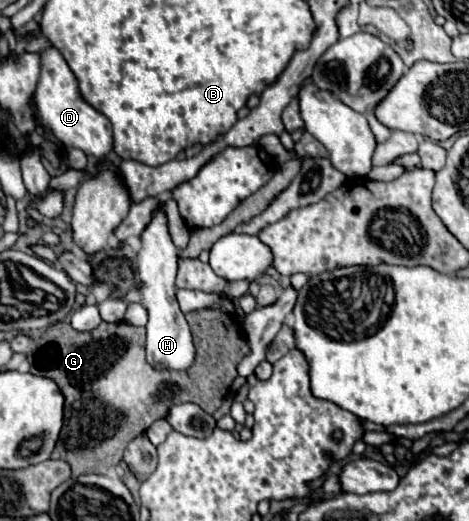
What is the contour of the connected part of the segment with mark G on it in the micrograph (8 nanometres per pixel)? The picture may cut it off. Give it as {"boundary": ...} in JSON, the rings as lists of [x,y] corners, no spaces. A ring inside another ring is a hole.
{"boundary":[[[199,309],[195,313],[187,315],[187,321],[191,325],[193,343],[197,349],[195,363],[187,371],[159,371],[151,367],[145,361],[145,327],[133,327],[125,321],[119,323],[101,323],[97,329],[79,333],[75,331],[67,321],[51,325],[29,349],[27,357],[31,363],[31,373],[41,377],[51,377],[55,381],[65,397],[63,403],[63,429],[59,433],[59,441],[55,445],[55,451],[51,453],[51,459],[63,459],[71,465],[73,477],[79,477],[83,473],[95,473],[105,475],[109,467],[115,467],[121,457],[125,445],[135,439],[137,435],[145,433],[147,427],[163,419],[171,405],[177,403],[197,403],[207,413],[215,413],[223,401],[223,397],[229,393],[233,379],[237,377],[237,365],[247,353],[251,353],[245,339],[241,339],[239,323],[221,311],[213,309]]]}

